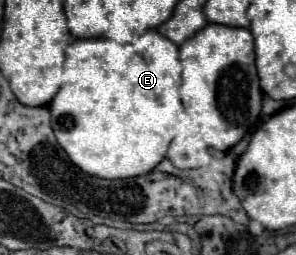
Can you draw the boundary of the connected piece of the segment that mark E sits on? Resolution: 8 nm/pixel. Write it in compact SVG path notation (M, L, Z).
M158 27L156 29L148 29L138 37L132 37L130 43L114 43L114 41L108 41L108 39L102 39L102 37L97 39L74 39L72 37L70 43L68 43L68 49L66 49L64 83L62 83L60 91L56 93L56 97L50 103L52 129L54 129L54 135L56 135L58 143L60 143L60 147L68 153L68 157L70 157L70 161L74 165L78 165L82 171L86 171L88 175L94 175L94 177L102 177L102 179L132 179L132 177L150 173L162 159L168 159L168 145L176 137L178 127L182 125L182 121L186 121L186 117L188 117L186 115L186 105L184 105L182 93L180 93L182 71L184 71L184 67L182 67L182 61L180 61L180 45L170 43L170 39L160 35Z

